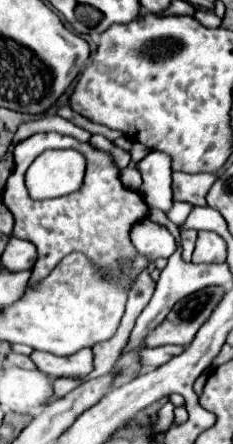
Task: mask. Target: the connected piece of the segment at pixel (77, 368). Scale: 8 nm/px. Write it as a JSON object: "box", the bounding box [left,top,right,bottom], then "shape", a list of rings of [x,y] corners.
{"box":[31,348,93,380],"shape":[[[85,348],[73,356],[55,356],[49,352],[37,352],[35,350],[31,354],[31,360],[51,380],[57,380],[59,376],[85,378],[85,376],[89,376],[89,372],[93,372],[93,352],[89,348]]]}

